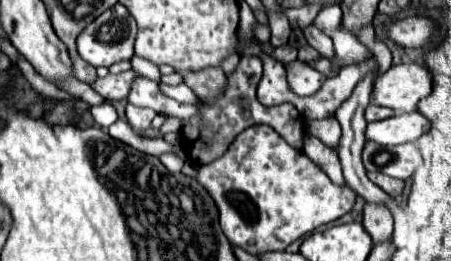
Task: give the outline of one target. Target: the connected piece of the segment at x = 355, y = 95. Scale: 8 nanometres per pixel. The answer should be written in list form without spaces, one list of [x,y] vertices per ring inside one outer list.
[[[373,69],[371,73],[367,73],[353,89],[351,97],[345,99],[341,103],[341,107],[335,111],[335,119],[339,121],[341,125],[341,141],[339,141],[339,161],[341,161],[341,167],[343,167],[343,175],[345,175],[345,181],[351,189],[355,189],[359,195],[363,195],[363,199],[367,201],[373,201],[373,203],[379,203],[379,205],[387,205],[387,201],[391,199],[385,191],[381,191],[375,183],[371,183],[367,179],[367,173],[365,173],[365,167],[361,163],[361,151],[363,151],[363,145],[365,145],[365,117],[363,117],[363,111],[367,107],[367,103],[371,103],[371,91],[373,91],[373,79],[377,75],[377,69]]]

